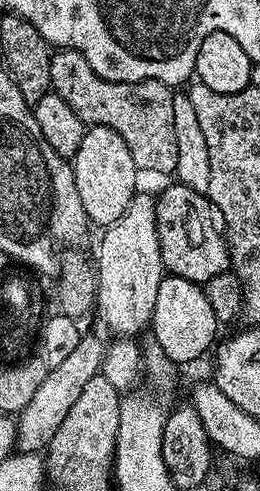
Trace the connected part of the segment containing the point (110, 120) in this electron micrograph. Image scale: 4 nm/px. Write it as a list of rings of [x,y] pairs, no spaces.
[[[61,48],[53,51],[50,62],[51,91],[59,94],[70,105],[70,110],[82,118],[85,126],[97,124],[115,130],[121,136],[122,142],[130,149],[130,158],[134,158],[134,166],[141,173],[144,172],[168,172],[175,173],[178,166],[178,142],[174,142],[174,104],[172,98],[173,89],[169,85],[157,80],[143,80],[137,84],[112,84],[103,80],[82,58],[80,52],[73,48]]]

